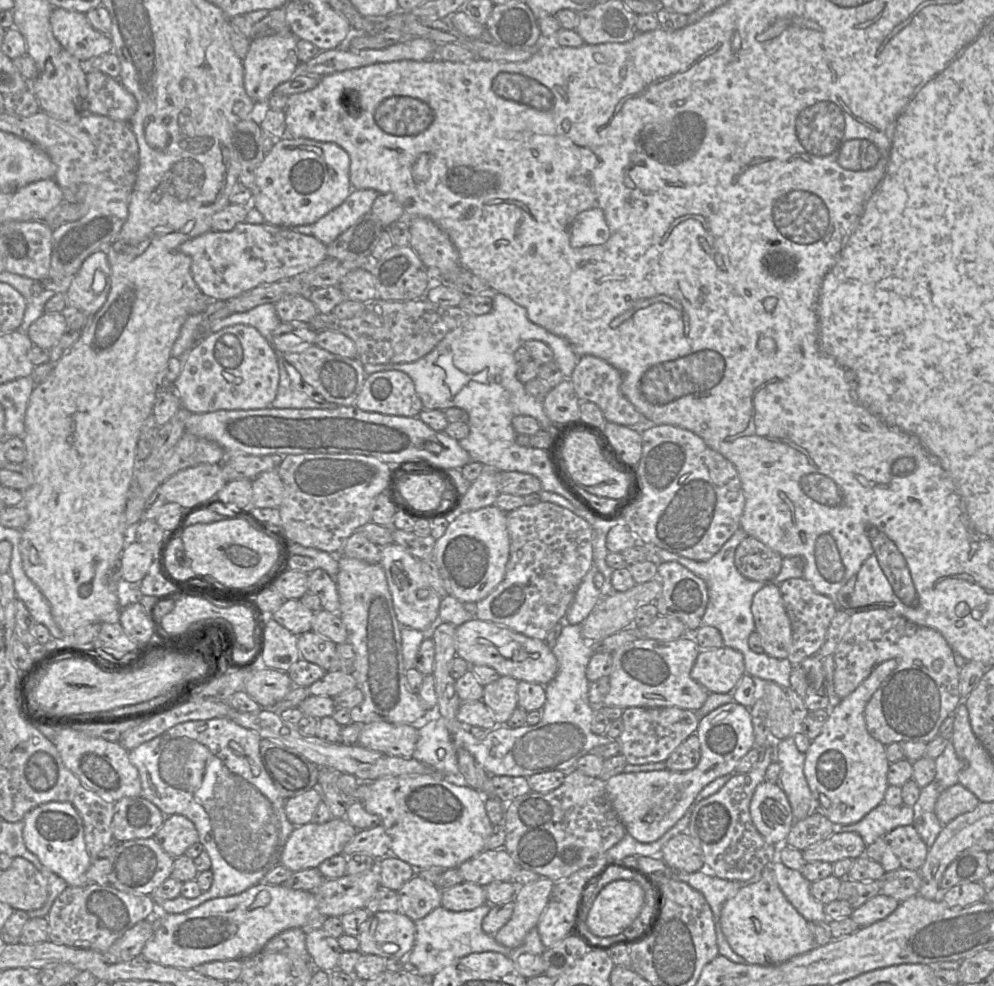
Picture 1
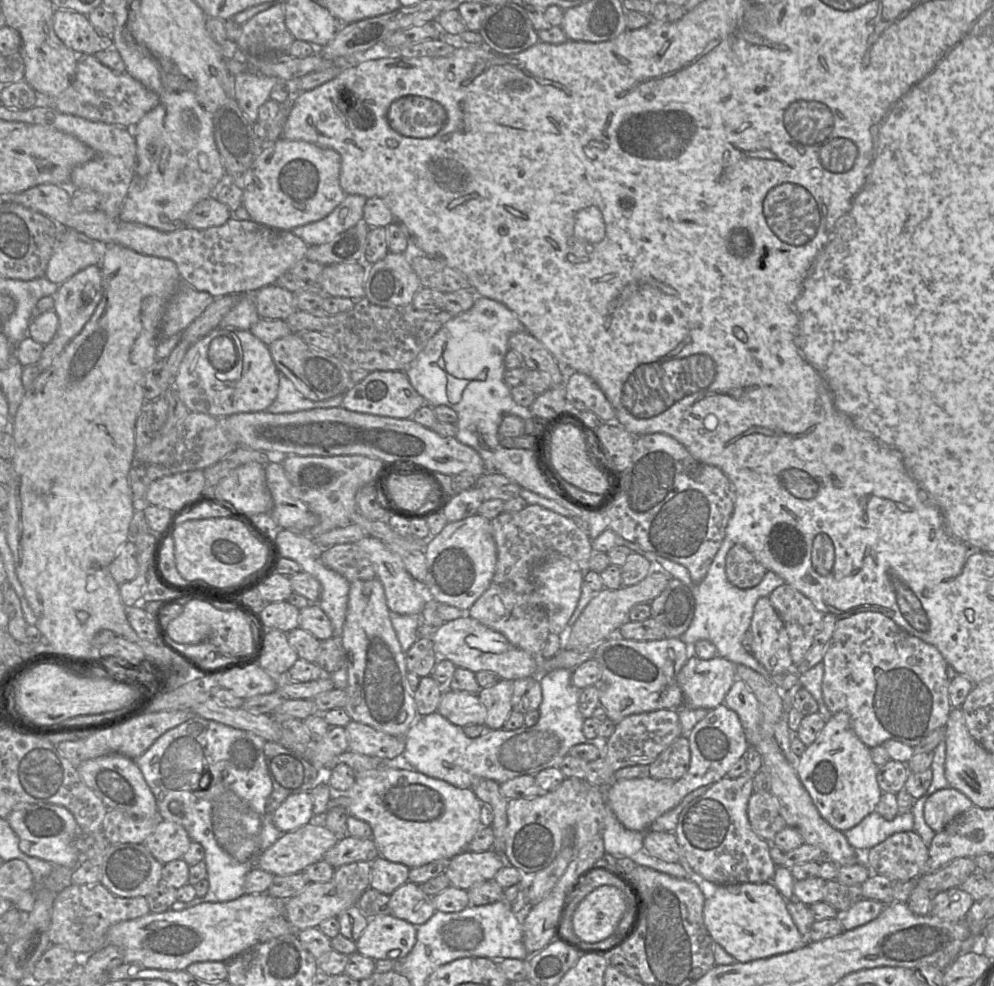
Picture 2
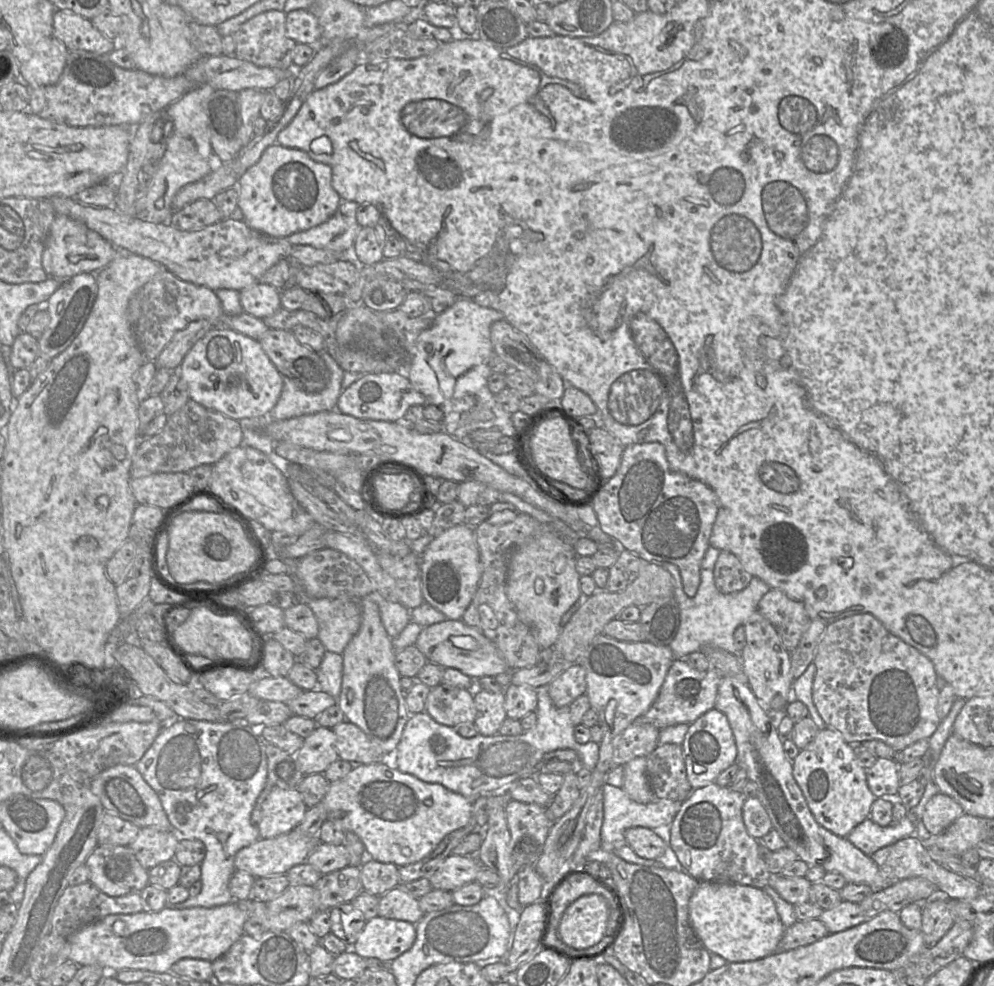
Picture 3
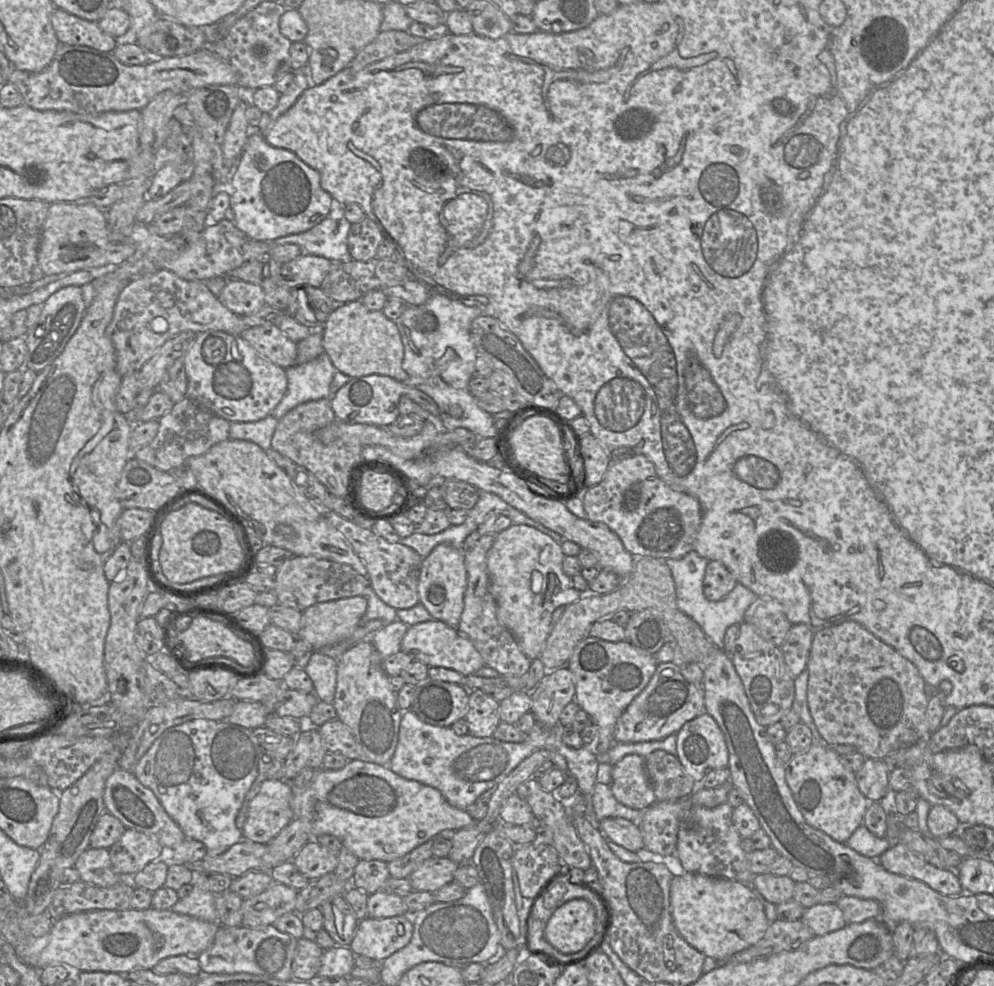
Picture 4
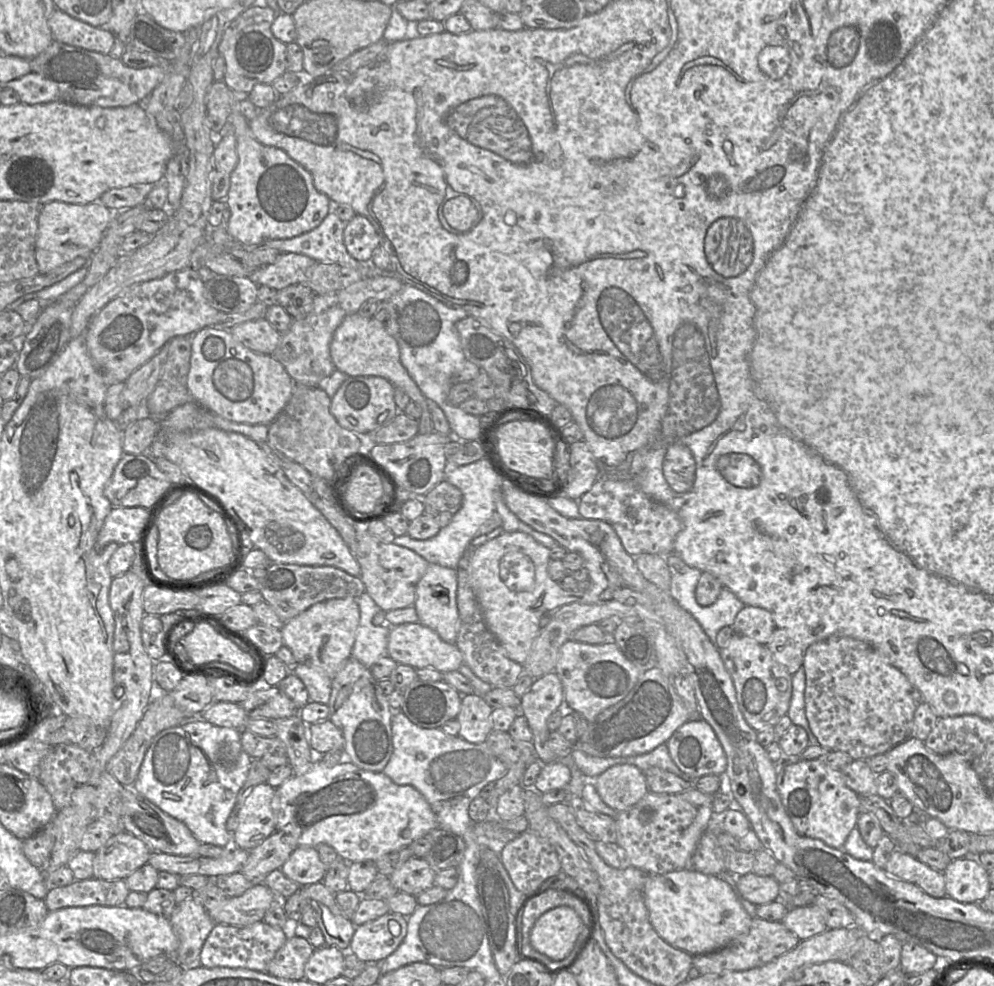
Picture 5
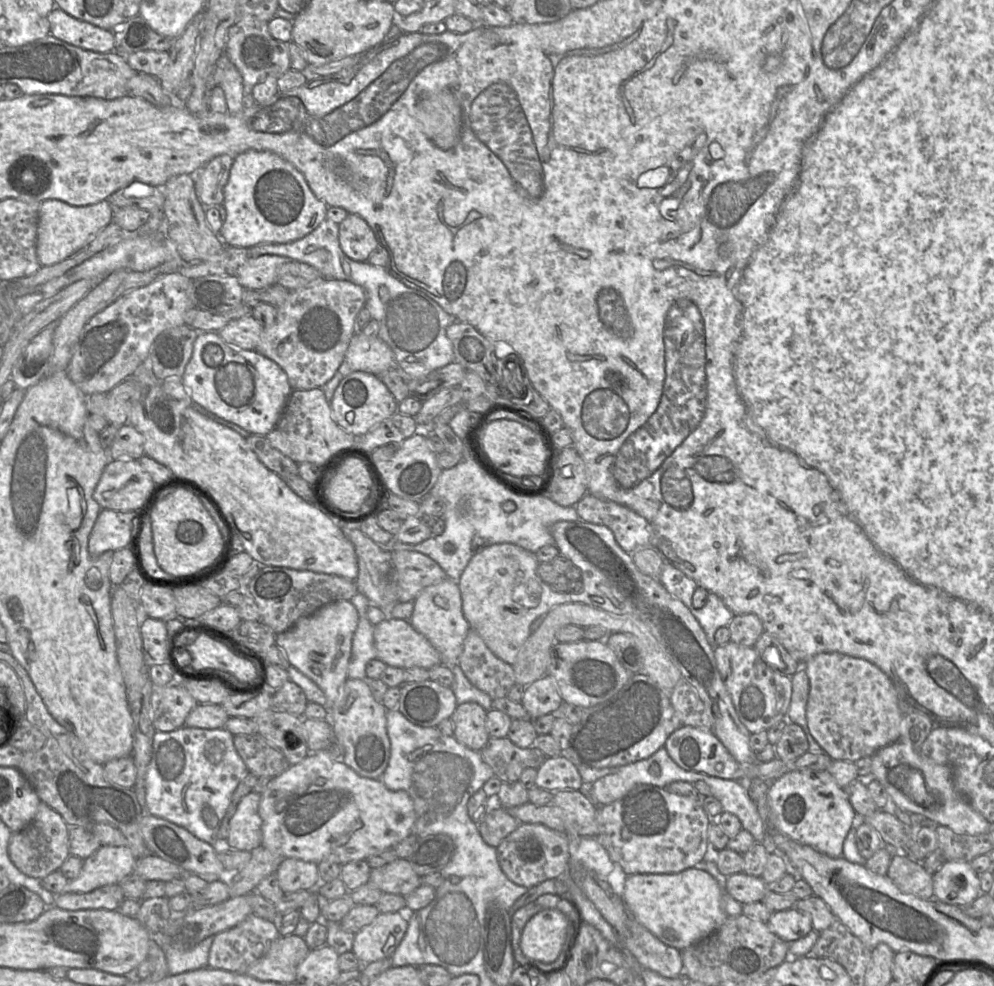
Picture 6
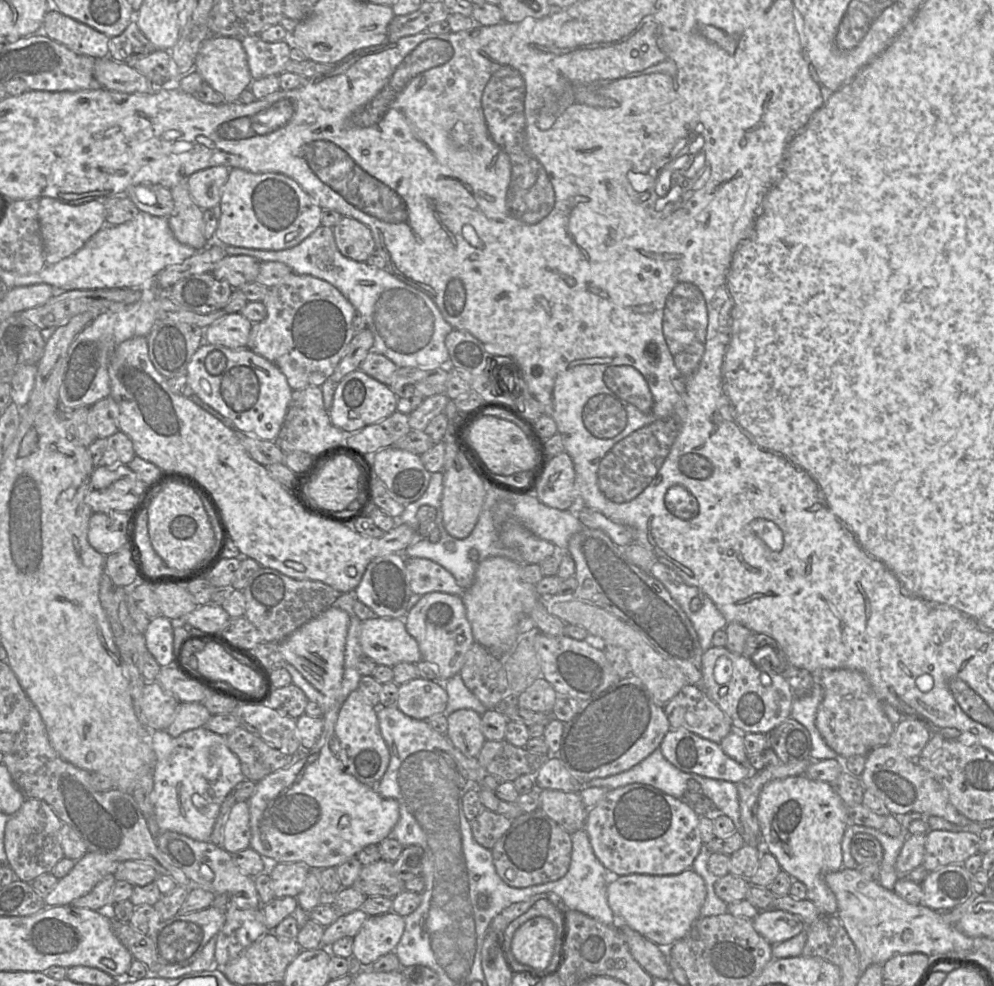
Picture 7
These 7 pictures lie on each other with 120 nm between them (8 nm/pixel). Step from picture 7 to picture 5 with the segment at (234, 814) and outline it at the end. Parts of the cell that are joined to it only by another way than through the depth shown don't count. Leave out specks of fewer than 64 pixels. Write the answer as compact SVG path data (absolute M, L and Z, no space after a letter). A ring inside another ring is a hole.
M267 783L255 786L238 812L231 847L250 851L276 831L272 800L275 788Z

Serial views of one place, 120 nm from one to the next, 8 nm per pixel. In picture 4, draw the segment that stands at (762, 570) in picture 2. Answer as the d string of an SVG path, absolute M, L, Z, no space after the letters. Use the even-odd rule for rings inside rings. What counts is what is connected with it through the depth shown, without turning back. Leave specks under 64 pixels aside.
M709 561L703 580L703 593L709 601L719 601L736 586L737 580L720 561Z

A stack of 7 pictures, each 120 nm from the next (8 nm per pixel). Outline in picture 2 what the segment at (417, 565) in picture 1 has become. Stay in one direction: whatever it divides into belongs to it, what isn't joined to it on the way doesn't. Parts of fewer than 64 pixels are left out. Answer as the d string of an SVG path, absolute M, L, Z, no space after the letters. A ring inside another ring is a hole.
M367 535L363 539L357 541L356 544L372 562L376 578L383 584L389 610L401 615L420 615L427 604L428 587L424 583L414 579L406 570L401 558L391 551L387 544L379 538Z

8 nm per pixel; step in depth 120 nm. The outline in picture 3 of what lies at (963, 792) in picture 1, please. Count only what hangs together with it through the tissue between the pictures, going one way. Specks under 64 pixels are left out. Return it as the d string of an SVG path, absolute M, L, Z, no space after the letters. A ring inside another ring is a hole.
M939 792L926 804L922 820L931 835L938 835L963 814L964 811L958 802Z

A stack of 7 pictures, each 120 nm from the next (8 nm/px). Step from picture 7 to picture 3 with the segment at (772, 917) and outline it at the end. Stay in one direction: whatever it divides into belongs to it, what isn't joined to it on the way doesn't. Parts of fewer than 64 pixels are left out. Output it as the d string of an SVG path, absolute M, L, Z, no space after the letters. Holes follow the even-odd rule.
M842 901L832 909L823 910L818 919L824 923L829 934L833 934L861 924L867 917L859 903Z

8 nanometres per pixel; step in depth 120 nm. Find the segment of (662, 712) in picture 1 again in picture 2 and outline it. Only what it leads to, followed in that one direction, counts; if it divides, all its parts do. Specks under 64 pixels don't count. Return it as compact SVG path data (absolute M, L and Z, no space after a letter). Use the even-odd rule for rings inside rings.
M675 709L632 714L616 724L615 731L605 742L605 751L602 756L613 772L629 766L650 765L660 753L681 735L679 715Z

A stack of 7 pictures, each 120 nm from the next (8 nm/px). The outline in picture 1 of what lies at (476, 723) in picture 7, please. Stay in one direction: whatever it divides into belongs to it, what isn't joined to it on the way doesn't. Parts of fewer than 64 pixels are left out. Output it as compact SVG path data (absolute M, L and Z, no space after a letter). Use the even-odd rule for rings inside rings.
M500 676L484 687L482 701L493 711L497 725L505 725L518 707L519 681L510 676Z

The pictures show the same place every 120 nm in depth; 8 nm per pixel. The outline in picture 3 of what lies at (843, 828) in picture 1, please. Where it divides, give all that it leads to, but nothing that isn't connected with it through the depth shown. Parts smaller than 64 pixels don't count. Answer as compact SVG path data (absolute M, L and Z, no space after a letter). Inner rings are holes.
M907 816L899 823L885 827L867 818L857 825L846 838L864 854L871 856L877 850L914 834L915 826Z

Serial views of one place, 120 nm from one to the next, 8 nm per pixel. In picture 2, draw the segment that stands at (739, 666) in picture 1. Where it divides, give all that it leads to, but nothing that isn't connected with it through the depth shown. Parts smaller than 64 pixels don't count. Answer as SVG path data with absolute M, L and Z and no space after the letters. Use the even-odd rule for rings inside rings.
M690 655L677 676L678 685L683 694L682 706L690 709L714 709L724 702L736 679L736 664L730 660L719 655L709 660Z

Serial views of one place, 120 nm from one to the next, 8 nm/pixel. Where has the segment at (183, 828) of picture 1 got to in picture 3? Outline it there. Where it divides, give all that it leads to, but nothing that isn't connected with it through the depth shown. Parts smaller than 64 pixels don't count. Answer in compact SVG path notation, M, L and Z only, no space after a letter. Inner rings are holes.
M154 827L141 828L129 847L138 862L146 870L174 859L180 837L175 831L163 831Z

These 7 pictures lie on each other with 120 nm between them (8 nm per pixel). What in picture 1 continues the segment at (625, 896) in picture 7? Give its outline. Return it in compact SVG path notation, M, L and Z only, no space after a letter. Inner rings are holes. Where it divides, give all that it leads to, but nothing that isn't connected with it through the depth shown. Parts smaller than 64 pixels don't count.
M771 863L765 866L758 881L743 886L734 897L724 903L721 910L720 925L730 947L748 964L777 965L816 947L808 921L797 912L782 893L775 879Z

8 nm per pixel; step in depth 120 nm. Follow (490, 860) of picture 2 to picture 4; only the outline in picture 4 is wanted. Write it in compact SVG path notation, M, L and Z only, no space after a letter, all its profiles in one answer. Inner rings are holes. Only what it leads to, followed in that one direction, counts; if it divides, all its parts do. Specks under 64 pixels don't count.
M433 856L410 874L408 879L413 890L435 892L454 881L454 873L459 864L447 857Z

